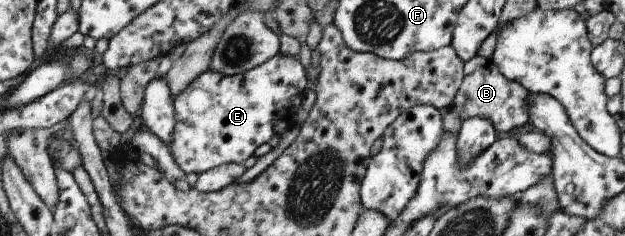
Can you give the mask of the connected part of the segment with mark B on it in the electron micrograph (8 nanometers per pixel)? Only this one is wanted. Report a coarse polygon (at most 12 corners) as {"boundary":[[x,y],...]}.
{"boundary":[[491,59],[463,63],[450,111],[509,132],[528,122],[527,91]]}

